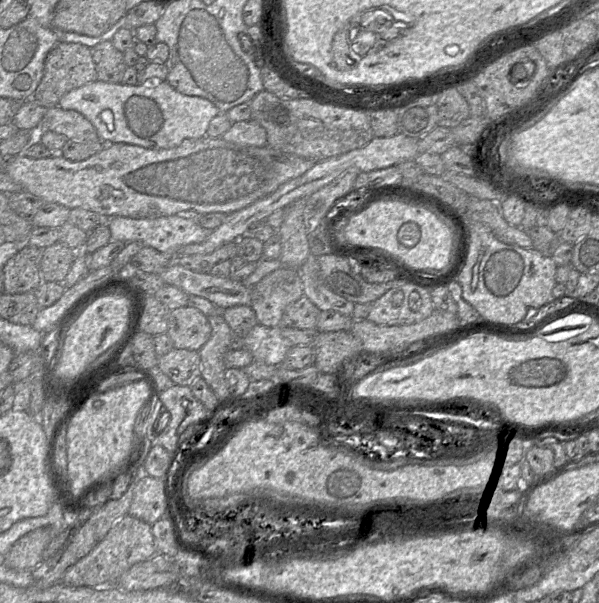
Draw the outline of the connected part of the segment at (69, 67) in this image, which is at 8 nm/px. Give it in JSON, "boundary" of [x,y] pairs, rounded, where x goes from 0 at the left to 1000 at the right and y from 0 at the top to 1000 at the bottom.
{"boundary":[[[98,70],[75,96],[72,128],[53,166],[77,179],[97,176],[98,166],[112,153],[160,133],[162,119],[152,80],[135,71]]]}

